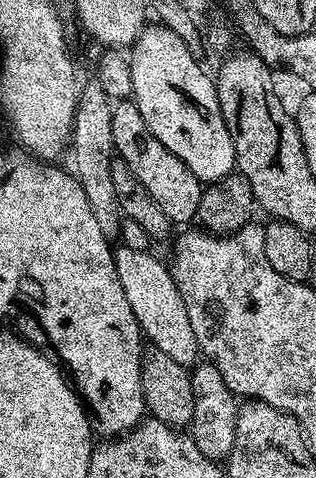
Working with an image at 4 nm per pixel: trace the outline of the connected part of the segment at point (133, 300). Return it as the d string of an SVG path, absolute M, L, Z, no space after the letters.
M118 249L115 257L123 292L127 292L127 304L131 304L135 312L142 335L148 341L150 338L150 343L171 356L172 360L184 364L196 363L199 358L199 345L195 328L191 328L191 316L187 316L185 301L179 292L177 281L173 278L172 269L166 263L164 266L155 255L148 254L145 250Z

